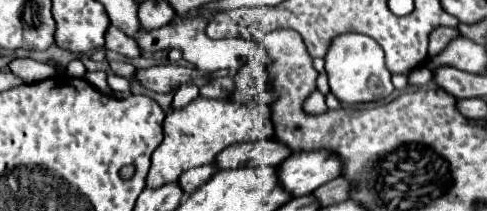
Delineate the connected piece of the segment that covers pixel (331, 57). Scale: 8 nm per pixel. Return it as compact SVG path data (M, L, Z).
M345 34L337 36L325 56L325 72L329 76L329 88L341 104L361 104L388 97L393 92L391 74L383 62L383 50L369 36Z

